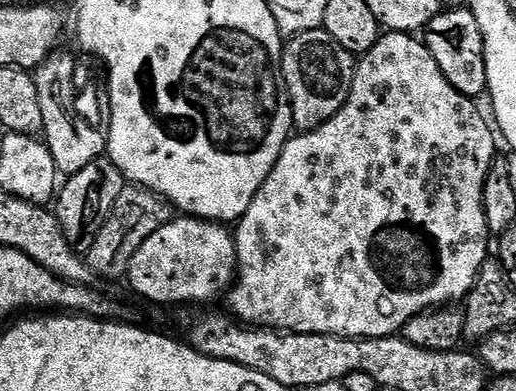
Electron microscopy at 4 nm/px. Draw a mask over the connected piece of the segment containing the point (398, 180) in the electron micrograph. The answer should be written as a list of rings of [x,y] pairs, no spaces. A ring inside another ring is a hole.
[[[387,32],[380,36],[375,46],[358,59],[353,88],[341,112],[321,124],[318,130],[304,130],[288,138],[277,164],[273,164],[273,172],[269,172],[257,196],[253,196],[253,204],[249,204],[234,227],[237,273],[231,289],[225,295],[226,309],[240,323],[256,328],[282,330],[289,334],[390,338],[398,335],[403,325],[421,312],[462,303],[473,288],[481,268],[489,261],[483,189],[491,164],[497,157],[496,131],[488,119],[488,123],[483,119],[482,112],[475,106],[478,105],[472,99],[457,92],[457,88],[445,80],[441,68],[437,68],[437,60],[433,60],[429,48],[414,33]]]

